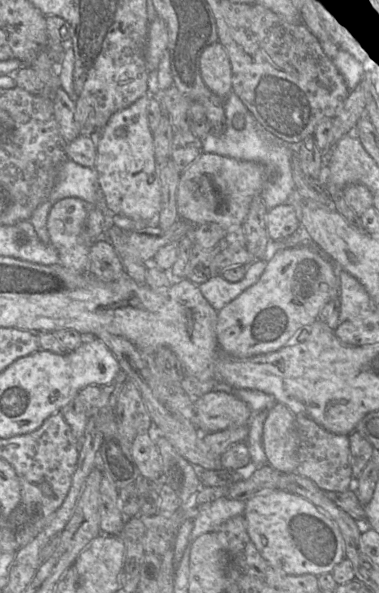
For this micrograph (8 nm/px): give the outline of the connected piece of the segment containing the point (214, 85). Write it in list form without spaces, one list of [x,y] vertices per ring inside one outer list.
[[[218,41],[205,49],[200,58],[201,76],[208,89],[220,98],[232,92],[232,68],[228,53]]]

